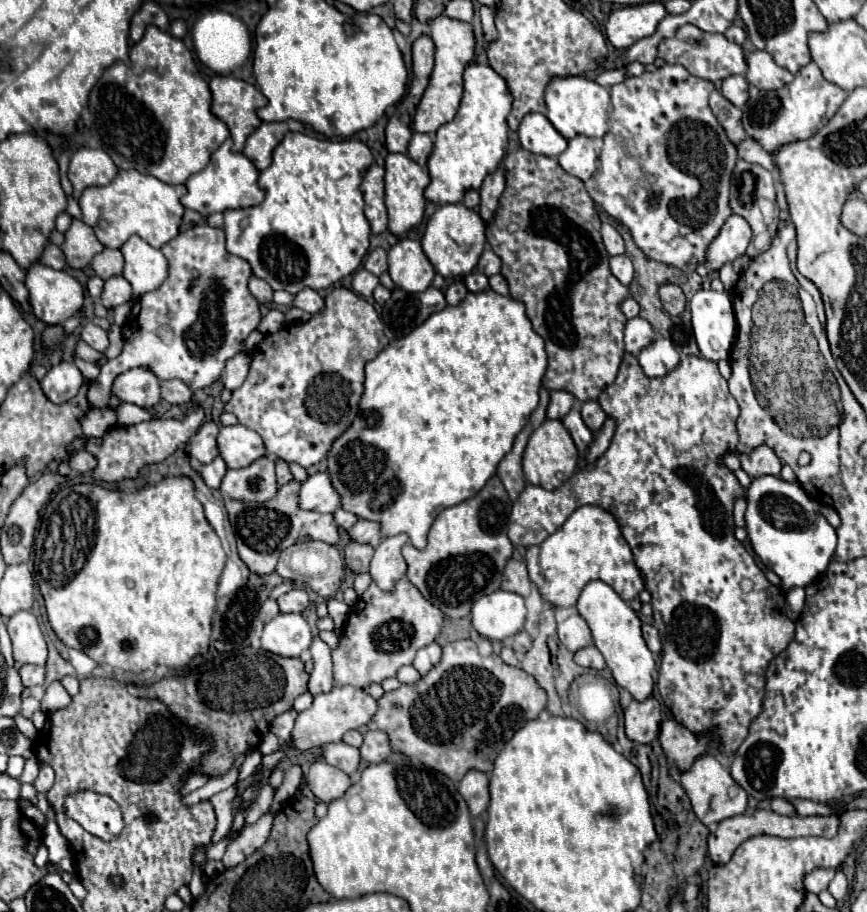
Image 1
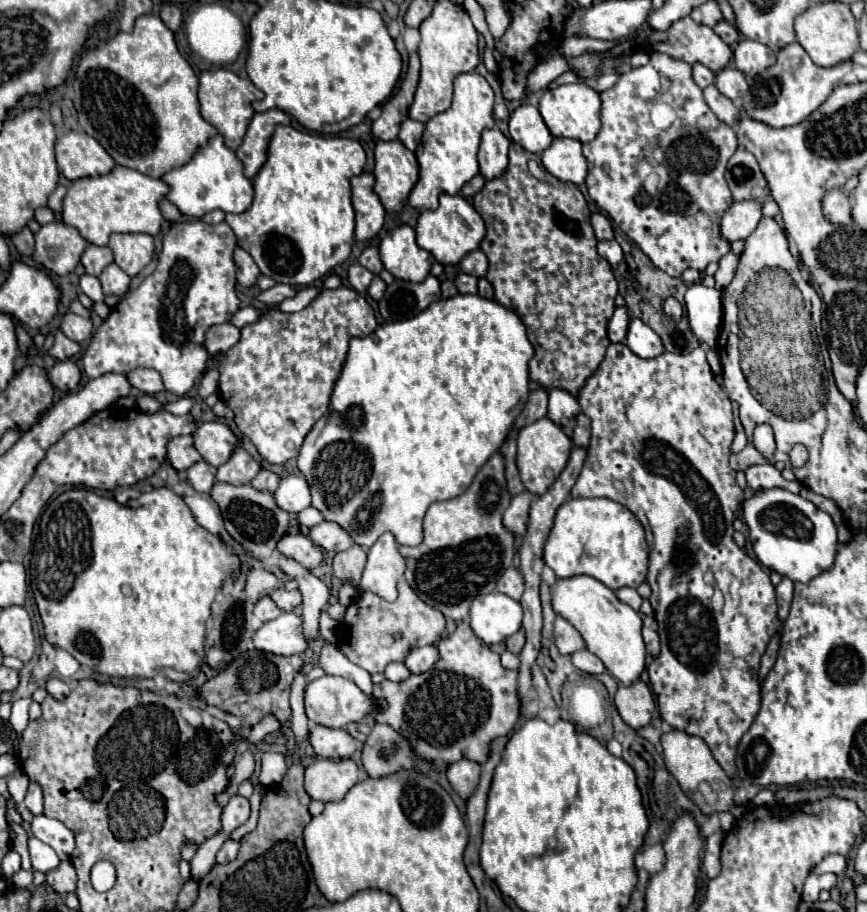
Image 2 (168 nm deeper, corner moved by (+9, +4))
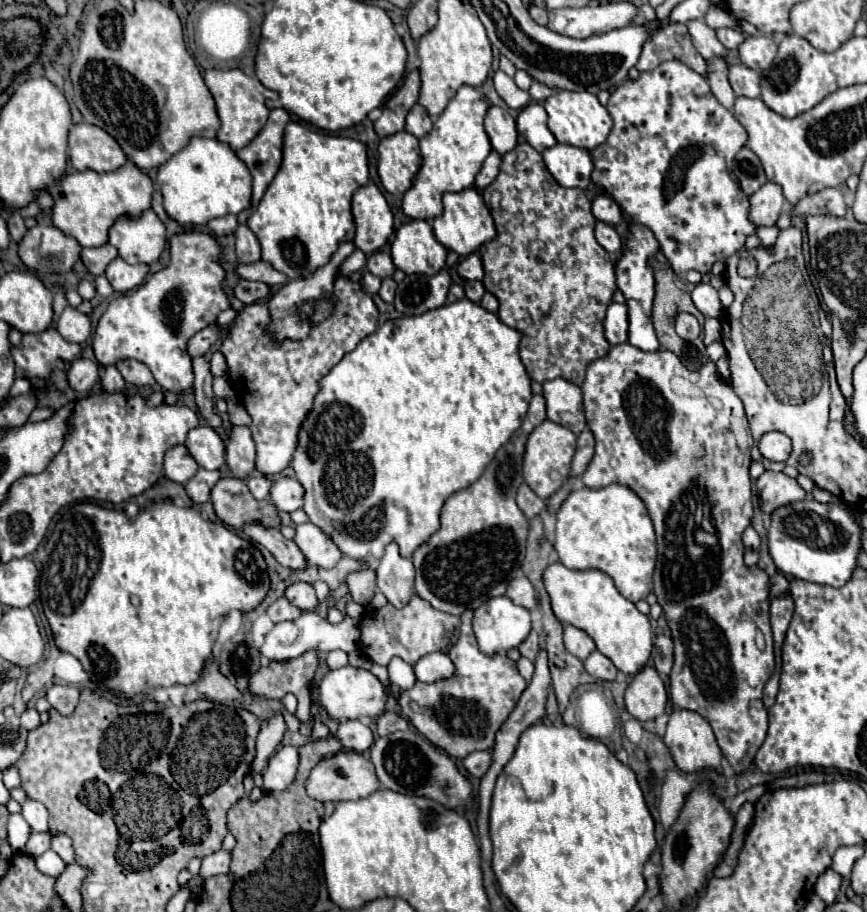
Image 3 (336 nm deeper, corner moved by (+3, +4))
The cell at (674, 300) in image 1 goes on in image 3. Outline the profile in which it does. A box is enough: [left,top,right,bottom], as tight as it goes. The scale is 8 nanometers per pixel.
[675,314,701,342]

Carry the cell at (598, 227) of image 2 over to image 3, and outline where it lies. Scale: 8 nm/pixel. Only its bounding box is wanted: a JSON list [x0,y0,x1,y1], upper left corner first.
[593,194,621,226]

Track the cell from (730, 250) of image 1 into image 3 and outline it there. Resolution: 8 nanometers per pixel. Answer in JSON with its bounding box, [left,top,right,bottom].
[749,182,783,226]

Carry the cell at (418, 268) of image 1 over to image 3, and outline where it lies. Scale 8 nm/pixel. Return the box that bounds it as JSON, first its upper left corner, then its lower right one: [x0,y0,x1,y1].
[391,220,447,276]

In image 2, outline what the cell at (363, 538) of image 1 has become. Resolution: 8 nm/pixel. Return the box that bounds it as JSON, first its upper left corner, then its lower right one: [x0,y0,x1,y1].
[307,522,355,552]

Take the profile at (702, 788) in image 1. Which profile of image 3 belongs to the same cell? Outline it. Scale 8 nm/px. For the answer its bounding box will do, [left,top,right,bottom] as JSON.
[663,710,721,772]

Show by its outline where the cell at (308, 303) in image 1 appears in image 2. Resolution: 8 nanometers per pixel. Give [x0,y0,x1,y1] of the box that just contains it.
[257,284,297,306]

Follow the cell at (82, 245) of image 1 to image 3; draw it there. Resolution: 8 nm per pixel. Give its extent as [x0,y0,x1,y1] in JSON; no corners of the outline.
[19,226,81,274]

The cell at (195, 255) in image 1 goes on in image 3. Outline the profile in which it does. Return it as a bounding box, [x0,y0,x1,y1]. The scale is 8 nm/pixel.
[93,234,229,394]

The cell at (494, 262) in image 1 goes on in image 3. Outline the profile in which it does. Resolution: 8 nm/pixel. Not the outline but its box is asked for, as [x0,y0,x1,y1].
[457,254,483,280]

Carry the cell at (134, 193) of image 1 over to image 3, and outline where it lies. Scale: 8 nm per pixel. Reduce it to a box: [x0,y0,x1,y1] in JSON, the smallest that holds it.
[47,162,153,248]

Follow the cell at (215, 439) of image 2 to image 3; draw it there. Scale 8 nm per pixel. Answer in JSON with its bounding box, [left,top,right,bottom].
[185,426,225,470]

